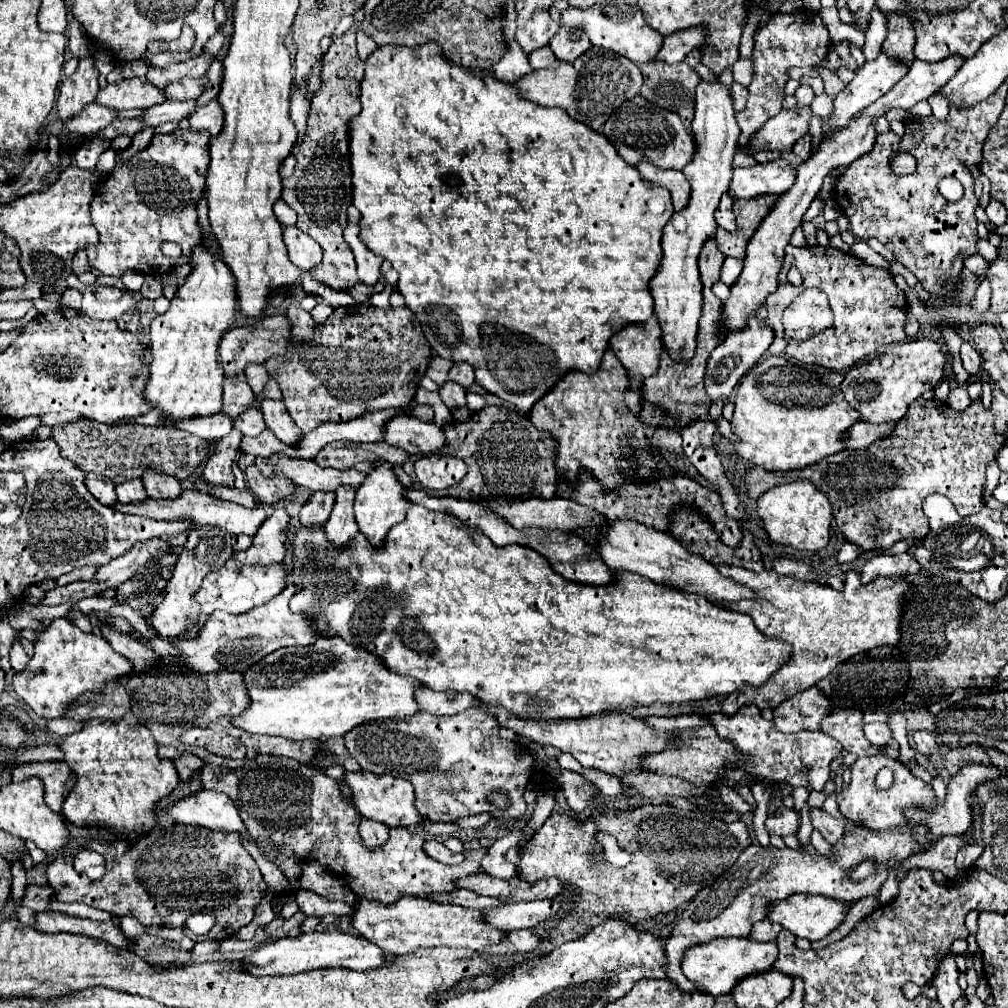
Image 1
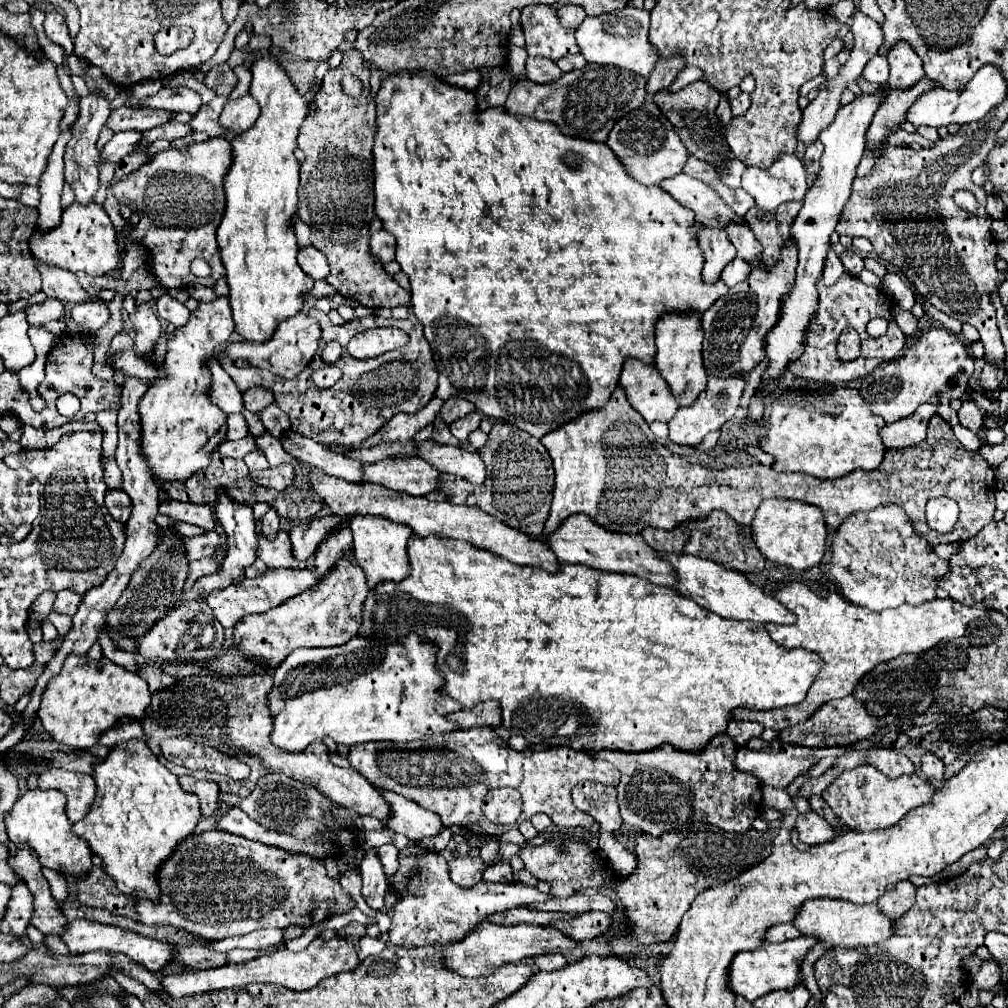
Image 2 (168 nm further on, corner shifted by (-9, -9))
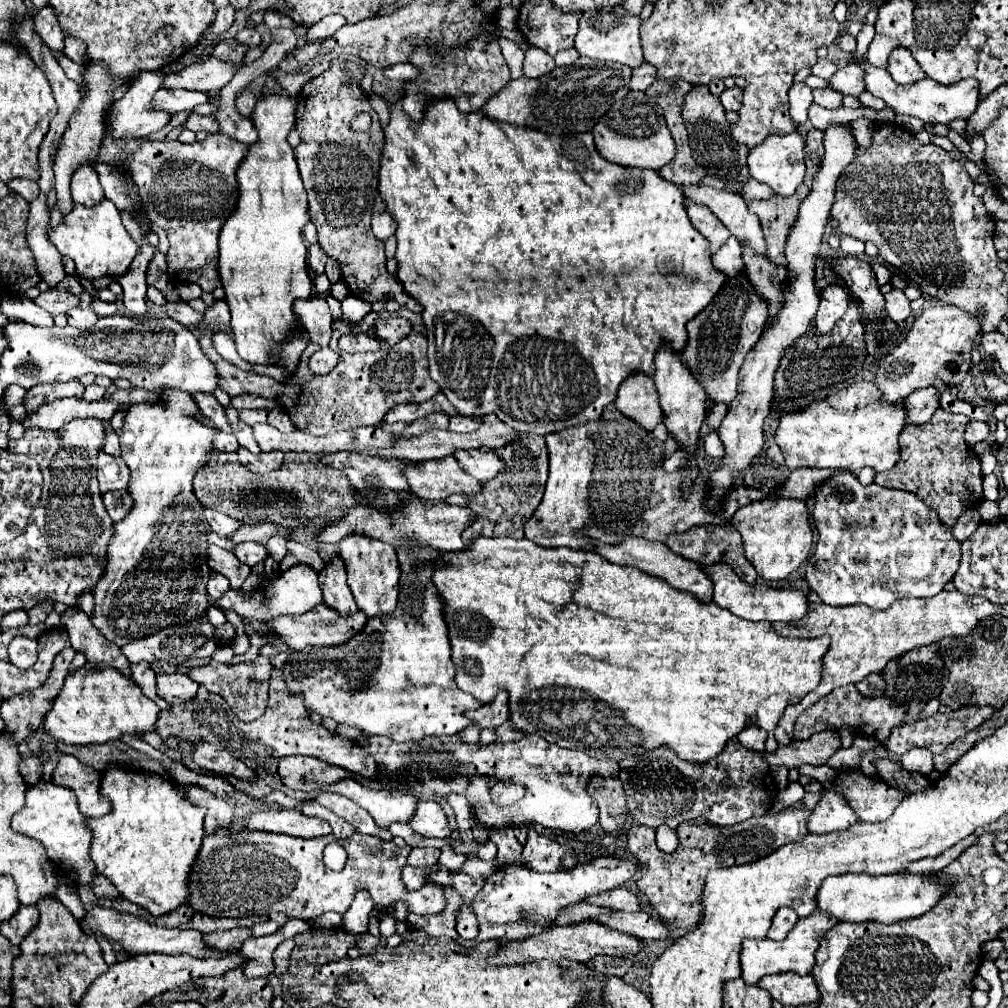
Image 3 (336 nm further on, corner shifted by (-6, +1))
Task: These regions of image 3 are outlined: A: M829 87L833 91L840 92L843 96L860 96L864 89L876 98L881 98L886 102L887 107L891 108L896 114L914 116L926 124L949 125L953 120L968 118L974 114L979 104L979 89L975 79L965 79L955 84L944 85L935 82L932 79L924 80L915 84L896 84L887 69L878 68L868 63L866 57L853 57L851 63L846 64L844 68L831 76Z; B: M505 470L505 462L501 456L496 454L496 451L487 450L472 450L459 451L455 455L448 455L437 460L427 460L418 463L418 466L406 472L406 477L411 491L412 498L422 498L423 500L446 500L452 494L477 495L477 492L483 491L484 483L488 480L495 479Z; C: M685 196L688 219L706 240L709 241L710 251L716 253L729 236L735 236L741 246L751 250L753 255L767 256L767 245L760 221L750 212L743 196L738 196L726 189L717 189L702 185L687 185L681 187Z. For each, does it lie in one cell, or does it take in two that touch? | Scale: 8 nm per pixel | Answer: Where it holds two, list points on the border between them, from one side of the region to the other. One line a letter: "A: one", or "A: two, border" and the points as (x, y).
A: two, border (851, 63), (854, 62), (863, 72), (865, 88)
B: two, border (455, 455), (459, 465), (469, 475), (476, 477), (483, 483)
C: two, border (685, 199), (689, 198), (705, 205), (731, 235)

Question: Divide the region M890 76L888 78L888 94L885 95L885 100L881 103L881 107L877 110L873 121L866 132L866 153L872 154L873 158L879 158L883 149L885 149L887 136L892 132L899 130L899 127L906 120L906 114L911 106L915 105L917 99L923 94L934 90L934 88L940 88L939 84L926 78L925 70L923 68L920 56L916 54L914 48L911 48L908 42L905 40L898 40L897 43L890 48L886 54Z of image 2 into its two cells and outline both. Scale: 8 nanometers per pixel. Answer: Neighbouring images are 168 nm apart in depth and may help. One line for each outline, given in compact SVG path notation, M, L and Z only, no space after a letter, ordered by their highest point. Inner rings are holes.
M898 40L886 56L890 68L887 88L911 89L921 78L926 77L920 56L905 40Z
M926 77L911 86L911 89L888 88L885 100L867 129L865 152L872 154L874 159L879 158L885 149L887 136L899 130L906 120L907 111L915 105L917 99L934 88L940 88L939 84Z

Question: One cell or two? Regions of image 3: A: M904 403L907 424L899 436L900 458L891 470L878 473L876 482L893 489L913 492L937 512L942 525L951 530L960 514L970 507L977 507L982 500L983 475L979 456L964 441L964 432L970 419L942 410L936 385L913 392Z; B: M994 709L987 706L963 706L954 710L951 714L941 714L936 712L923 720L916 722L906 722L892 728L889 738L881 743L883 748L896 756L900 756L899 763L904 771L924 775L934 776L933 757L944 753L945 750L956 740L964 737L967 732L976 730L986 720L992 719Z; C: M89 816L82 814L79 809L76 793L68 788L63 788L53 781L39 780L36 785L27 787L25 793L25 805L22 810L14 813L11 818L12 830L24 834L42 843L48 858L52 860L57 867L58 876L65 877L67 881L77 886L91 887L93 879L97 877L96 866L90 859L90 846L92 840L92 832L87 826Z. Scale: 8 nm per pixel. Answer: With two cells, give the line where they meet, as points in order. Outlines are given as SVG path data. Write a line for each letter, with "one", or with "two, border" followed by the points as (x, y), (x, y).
A: two, border (940, 408), (922, 423), (907, 424)
B: two, border (933, 756), (923, 747), (912, 747), (900, 757)
C: one

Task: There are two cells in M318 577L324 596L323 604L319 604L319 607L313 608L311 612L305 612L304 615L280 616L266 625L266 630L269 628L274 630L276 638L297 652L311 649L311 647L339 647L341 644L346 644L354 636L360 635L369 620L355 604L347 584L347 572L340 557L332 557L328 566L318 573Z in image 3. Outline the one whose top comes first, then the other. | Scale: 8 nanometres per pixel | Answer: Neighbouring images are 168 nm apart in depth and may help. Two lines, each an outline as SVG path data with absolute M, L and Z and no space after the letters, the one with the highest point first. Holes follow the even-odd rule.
M332 557L328 566L318 573L318 577L325 607L335 611L339 617L352 616L358 610L340 557Z
M323 604L313 608L311 612L305 612L304 615L298 616L280 616L271 620L266 625L266 630L274 630L276 638L280 639L286 646L297 652L311 649L311 647L339 647L341 644L346 644L354 636L360 635L363 631L366 622L364 612L357 610L352 616L339 617L335 611L331 611Z

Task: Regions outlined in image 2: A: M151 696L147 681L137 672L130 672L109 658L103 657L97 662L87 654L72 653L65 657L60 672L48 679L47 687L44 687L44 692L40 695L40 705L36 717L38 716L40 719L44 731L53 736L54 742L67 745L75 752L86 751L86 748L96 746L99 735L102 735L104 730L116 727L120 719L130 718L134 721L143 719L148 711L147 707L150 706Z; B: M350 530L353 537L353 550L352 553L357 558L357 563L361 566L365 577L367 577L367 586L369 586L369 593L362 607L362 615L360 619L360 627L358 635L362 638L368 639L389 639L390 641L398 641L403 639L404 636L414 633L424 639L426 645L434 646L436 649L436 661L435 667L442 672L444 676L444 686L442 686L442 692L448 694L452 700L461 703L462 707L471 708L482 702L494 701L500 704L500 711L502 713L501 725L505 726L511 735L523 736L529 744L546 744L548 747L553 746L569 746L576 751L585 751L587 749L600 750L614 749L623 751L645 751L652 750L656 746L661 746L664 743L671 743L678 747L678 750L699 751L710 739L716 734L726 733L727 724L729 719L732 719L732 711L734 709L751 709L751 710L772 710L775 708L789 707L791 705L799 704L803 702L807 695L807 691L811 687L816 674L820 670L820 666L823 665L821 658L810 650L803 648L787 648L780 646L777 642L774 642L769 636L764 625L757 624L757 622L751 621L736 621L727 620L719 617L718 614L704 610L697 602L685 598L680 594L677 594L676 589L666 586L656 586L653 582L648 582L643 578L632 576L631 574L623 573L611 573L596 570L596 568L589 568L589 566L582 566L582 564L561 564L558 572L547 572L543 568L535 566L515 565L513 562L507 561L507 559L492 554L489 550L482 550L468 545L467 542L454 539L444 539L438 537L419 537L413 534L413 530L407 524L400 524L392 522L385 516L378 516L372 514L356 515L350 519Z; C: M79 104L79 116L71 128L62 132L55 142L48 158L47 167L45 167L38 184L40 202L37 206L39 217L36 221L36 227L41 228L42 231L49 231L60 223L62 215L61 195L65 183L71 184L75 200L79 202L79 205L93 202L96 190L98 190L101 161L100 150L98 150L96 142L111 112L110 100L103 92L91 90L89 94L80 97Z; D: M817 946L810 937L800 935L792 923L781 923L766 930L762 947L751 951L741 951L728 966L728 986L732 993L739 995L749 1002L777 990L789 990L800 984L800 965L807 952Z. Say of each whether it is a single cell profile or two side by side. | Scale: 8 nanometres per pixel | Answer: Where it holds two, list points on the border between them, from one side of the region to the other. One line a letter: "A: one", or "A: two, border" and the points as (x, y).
A: one
B: two, border (413, 534), (406, 543), (409, 564), (408, 574), (398, 581), (379, 581), (369, 589)
C: two, border (71, 128), (63, 152), (63, 176), (66, 182)
D: two, border (799, 935), (782, 942), (764, 943)

